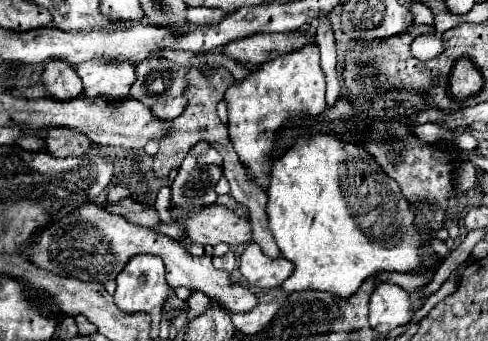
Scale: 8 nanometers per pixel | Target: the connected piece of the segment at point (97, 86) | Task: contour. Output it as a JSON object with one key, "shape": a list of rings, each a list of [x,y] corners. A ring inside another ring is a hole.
{"shape":[[[84,61],[74,65],[84,85],[84,97],[94,101],[102,97],[116,103],[130,97],[130,87],[136,81],[136,67],[130,61]]]}

